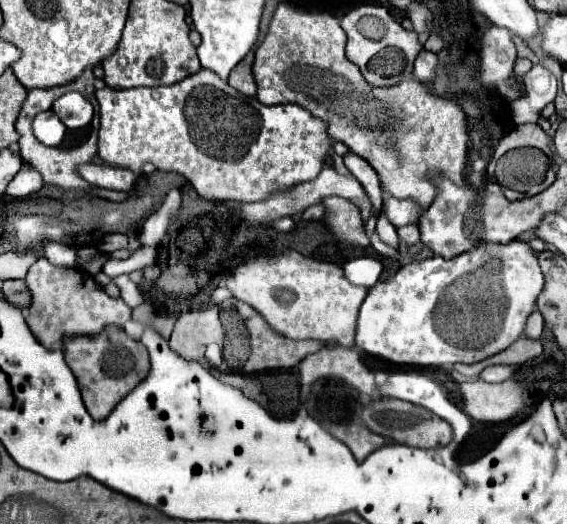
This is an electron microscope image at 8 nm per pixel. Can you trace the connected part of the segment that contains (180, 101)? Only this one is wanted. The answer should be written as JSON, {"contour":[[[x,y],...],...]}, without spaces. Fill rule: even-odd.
{"contour":[[[199,69],[197,73],[185,77],[183,81],[175,83],[175,85],[167,85],[167,87],[137,87],[131,89],[111,89],[111,87],[103,87],[95,93],[97,101],[99,101],[99,119],[101,119],[101,127],[99,127],[99,143],[97,143],[97,155],[101,157],[103,163],[111,165],[111,167],[123,167],[129,169],[133,173],[141,173],[145,163],[153,163],[159,171],[173,171],[173,173],[181,173],[183,177],[187,177],[187,181],[193,185],[193,189],[197,191],[197,195],[201,199],[207,201],[237,201],[237,203],[255,203],[261,199],[267,199],[269,195],[273,195],[273,191],[287,191],[289,187],[295,187],[297,183],[305,183],[309,179],[315,179],[321,173],[321,167],[325,165],[325,159],[329,157],[331,151],[331,143],[333,139],[327,133],[327,123],[323,119],[317,119],[313,115],[309,115],[309,111],[305,111],[303,107],[297,105],[261,105],[255,97],[245,97],[239,91],[235,91],[233,87],[229,87],[227,81],[221,81],[219,75],[213,75],[213,71],[205,71]]]}

